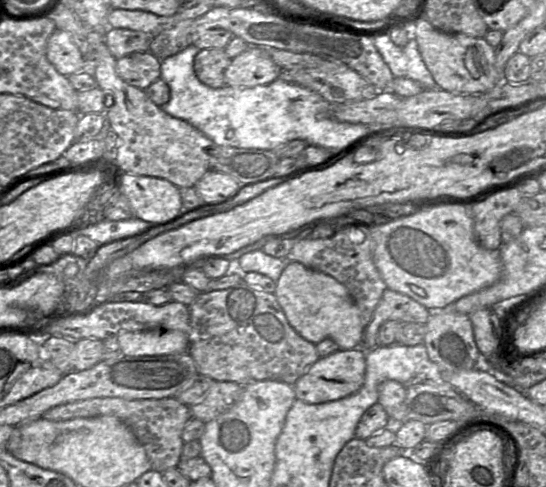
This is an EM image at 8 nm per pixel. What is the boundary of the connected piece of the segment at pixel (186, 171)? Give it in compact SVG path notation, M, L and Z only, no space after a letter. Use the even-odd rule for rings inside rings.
M106 43L98 46L93 53L92 74L96 85L105 94L105 118L110 124L110 129L118 136L117 164L125 173L139 174L163 178L170 181L178 188L193 187L201 177L210 170L209 150L214 143L202 132L185 120L167 114L156 105L146 94L145 90L125 82L116 71L116 58L109 51Z

